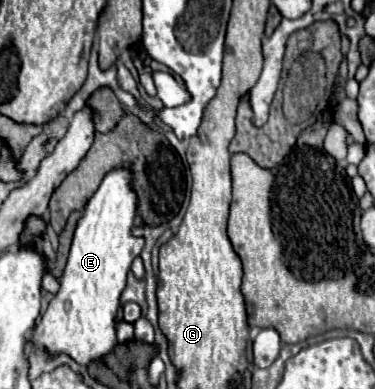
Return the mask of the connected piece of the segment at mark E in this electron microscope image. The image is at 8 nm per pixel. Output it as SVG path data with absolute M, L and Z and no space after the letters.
M110 171L78 221L66 271L60 277L60 291L54 295L32 331L30 343L36 349L44 349L50 357L64 353L84 367L102 359L114 349L114 319L120 307L120 295L126 287L130 265L144 247L144 239L132 237L134 217L136 195L130 187L130 171Z

